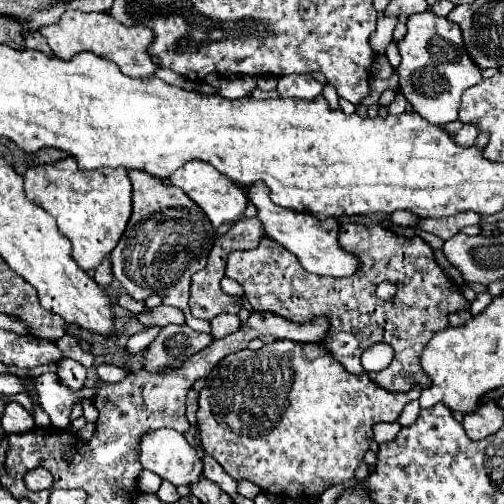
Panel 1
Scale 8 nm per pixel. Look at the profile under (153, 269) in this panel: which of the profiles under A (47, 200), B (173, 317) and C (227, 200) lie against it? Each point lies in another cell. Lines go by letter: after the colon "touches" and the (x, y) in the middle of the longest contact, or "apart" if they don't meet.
A: touches (130, 212)
B: touches (178, 310)
C: touches (192, 200)

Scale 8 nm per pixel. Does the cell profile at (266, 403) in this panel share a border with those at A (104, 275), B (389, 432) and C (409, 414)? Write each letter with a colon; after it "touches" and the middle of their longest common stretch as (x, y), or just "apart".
A: apart
B: touches (378, 423)
C: touches (404, 405)

